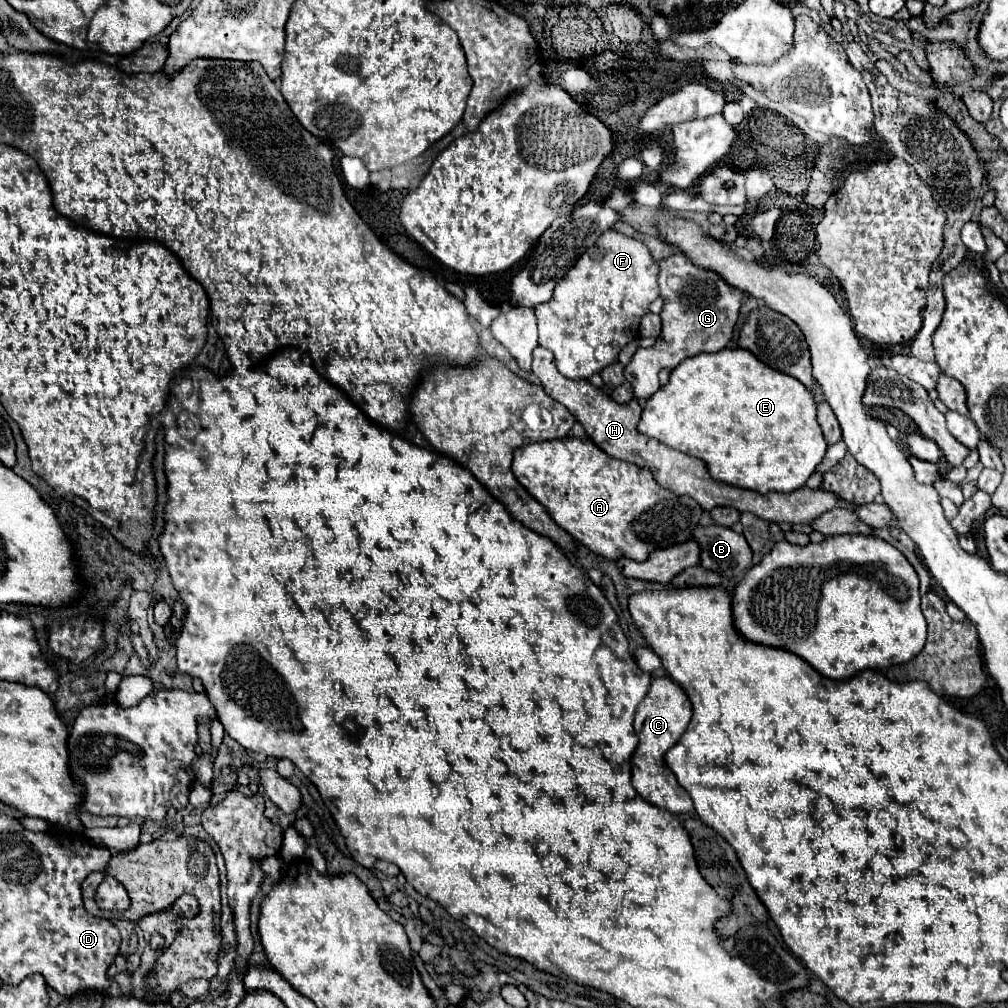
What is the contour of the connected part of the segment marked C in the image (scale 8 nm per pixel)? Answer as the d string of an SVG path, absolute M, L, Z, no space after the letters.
M653 677L649 693L639 703L635 715L635 733L639 737L639 745L631 757L633 787L645 801L661 809L669 809L671 813L693 811L693 801L689 793L677 783L677 777L665 763L665 753L679 741L689 721L691 721L691 703L685 689L671 677Z

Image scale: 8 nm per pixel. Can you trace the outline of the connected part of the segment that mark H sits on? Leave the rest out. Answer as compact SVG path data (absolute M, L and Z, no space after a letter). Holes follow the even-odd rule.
M537 347L533 351L533 373L539 377L543 389L555 401L565 405L569 409L569 413L583 425L587 437L599 449L603 449L607 455L611 455L615 459L633 463L637 467L647 467L661 487L665 487L665 489L669 489L677 495L693 497L705 511L711 511L713 507L719 507L719 505L727 505L727 507L735 507L741 513L743 511L755 513L757 517L767 519L771 523L775 523L775 521L777 523L809 523L811 519L815 519L817 515L821 515L821 513L825 513L833 507L855 509L855 505L841 503L835 495L829 495L827 491L821 491L821 489L813 491L809 487L801 487L793 493L771 491L771 493L761 495L761 493L755 493L755 491L747 491L747 489L739 489L739 487L733 487L733 485L719 483L719 481L711 479L707 467L699 459L689 457L685 453L679 453L679 451L659 443L657 439L651 439L651 437L641 435L637 431L637 421L641 419L641 405L637 403L637 399L631 399L629 403L621 405L621 403L615 403L609 393L597 389L595 385L591 385L585 379L573 381L569 377L563 377L555 367L553 355L545 347ZM785 519L795 519L795 521L785 521Z

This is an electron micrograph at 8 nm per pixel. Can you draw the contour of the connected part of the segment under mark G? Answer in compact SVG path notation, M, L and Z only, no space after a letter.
M681 253L661 259L659 269L659 287L665 301L661 311L661 337L651 349L637 349L625 367L625 379L631 383L637 399L647 399L659 389L657 373L663 367L675 369L683 359L697 353L721 351L731 339L743 299L741 291L729 287L717 273L689 263L689 259L685 259Z

